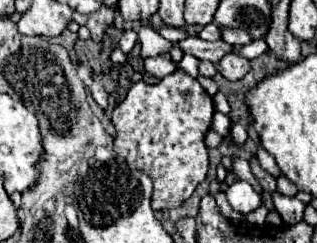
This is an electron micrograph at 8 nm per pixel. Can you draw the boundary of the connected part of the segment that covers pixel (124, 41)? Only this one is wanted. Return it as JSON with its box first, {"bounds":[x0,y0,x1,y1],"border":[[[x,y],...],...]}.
{"bounds":[119,30,137,54],"border":[[[125,30],[123,36],[121,36],[121,40],[119,40],[119,48],[121,48],[125,54],[129,54],[129,52],[133,50],[135,42],[137,42],[137,32],[133,32],[133,30]]]}

